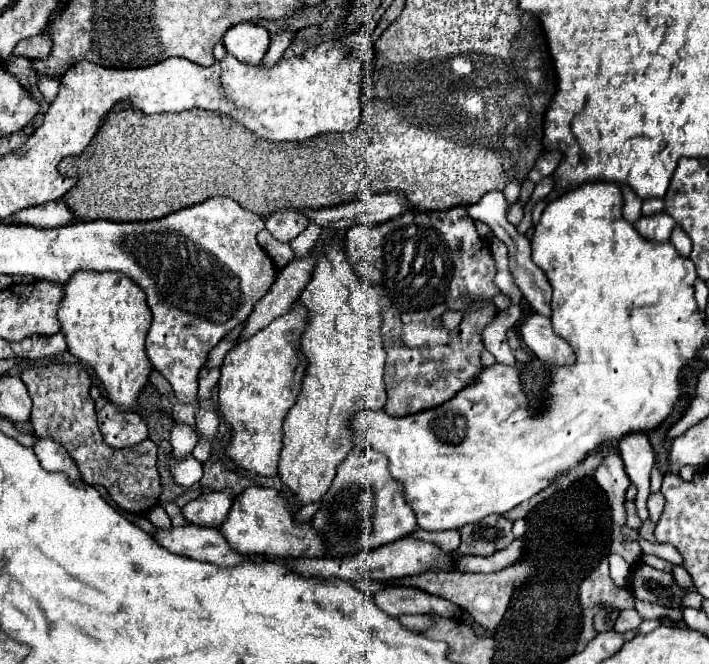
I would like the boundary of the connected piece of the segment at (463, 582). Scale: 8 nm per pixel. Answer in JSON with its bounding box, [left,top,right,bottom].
[382,564,536,630]

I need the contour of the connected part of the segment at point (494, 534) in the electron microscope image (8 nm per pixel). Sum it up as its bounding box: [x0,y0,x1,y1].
[458,516,514,556]

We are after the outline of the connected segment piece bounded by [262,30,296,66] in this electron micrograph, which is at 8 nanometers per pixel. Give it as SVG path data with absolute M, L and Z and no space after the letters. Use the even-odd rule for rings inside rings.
M280 30L280 32L272 34L270 50L266 52L266 56L264 56L262 64L264 64L264 66L276 64L276 62L282 58L284 50L286 50L286 48L292 44L292 40L294 40L294 38L296 38L296 32L292 32L292 30Z

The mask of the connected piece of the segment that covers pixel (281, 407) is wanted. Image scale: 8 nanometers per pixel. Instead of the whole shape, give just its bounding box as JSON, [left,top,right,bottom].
[218,300,308,476]

